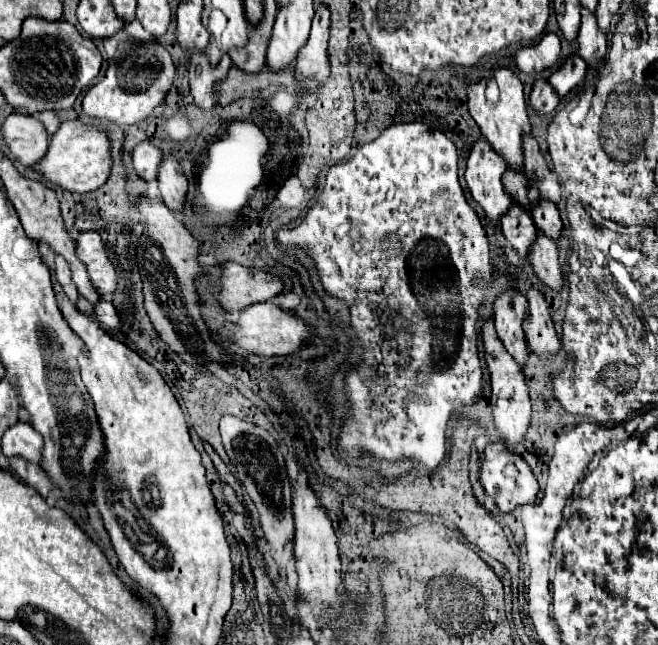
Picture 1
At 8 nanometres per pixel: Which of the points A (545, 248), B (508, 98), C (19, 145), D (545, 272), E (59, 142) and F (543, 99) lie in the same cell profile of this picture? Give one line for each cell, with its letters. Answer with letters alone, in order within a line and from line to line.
A D
B
C
E
F

